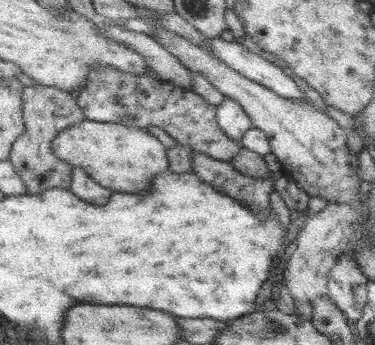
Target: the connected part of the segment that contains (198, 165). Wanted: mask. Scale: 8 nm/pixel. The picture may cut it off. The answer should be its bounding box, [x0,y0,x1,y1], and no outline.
[192,150,276,222]

